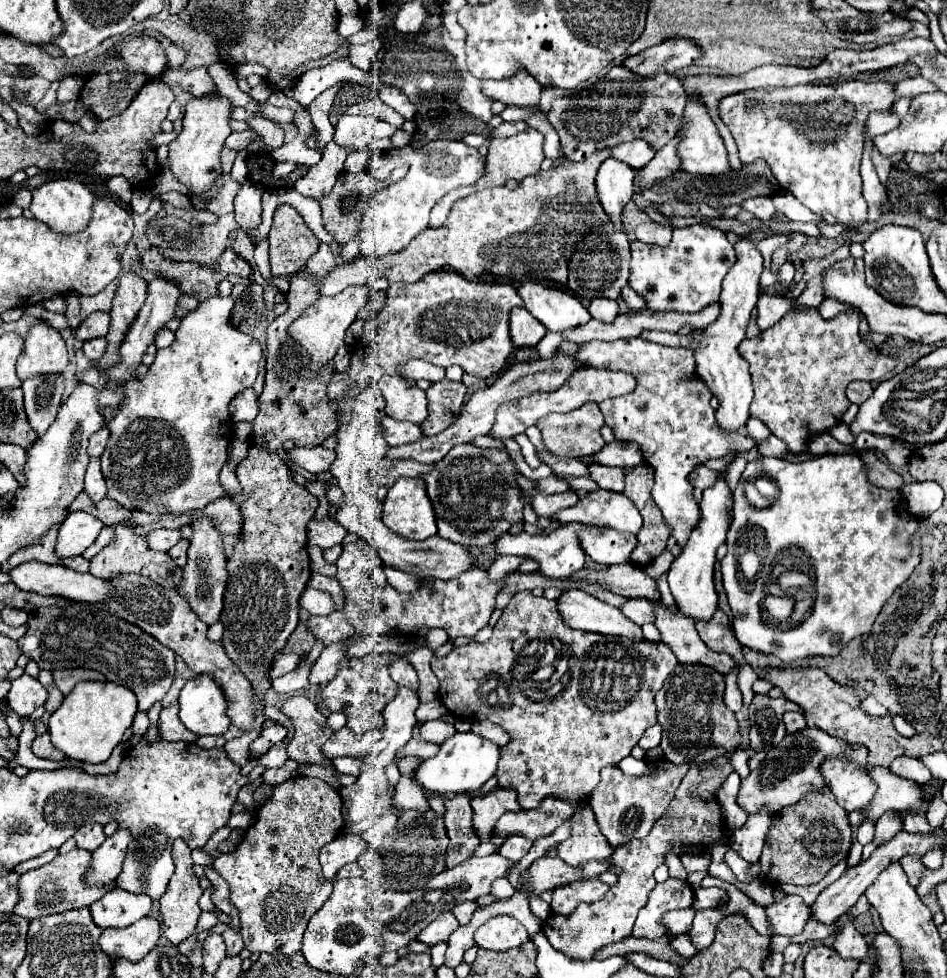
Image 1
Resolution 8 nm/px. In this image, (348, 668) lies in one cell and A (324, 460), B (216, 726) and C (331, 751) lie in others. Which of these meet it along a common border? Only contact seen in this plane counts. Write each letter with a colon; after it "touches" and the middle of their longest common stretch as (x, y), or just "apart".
A: apart
B: apart
C: touches (363, 732)

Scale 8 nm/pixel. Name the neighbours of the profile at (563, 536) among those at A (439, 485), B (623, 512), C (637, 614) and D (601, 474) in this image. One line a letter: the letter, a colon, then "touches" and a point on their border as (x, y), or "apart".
A: touches (499, 536)
B: touches (584, 523)
C: apart
D: apart

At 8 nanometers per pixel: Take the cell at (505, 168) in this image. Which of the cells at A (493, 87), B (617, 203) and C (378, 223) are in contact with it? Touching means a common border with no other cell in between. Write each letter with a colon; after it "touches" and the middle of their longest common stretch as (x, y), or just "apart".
A: apart
B: apart
C: touches (483, 173)

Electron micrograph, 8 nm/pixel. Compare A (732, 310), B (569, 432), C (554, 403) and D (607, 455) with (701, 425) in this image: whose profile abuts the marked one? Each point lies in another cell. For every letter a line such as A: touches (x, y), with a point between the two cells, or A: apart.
A: touches (682, 347)
B: touches (602, 414)
C: touches (614, 370)
D: touches (635, 445)

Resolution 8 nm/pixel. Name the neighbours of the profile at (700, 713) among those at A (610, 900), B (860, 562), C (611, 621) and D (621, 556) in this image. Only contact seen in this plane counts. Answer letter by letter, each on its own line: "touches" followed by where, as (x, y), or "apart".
A: touches (712, 759)
B: apart
C: apart
D: apart

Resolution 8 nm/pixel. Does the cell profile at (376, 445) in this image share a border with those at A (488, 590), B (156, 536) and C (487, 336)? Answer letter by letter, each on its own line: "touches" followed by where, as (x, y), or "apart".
A: touches (451, 578)
B: apart
C: touches (352, 393)

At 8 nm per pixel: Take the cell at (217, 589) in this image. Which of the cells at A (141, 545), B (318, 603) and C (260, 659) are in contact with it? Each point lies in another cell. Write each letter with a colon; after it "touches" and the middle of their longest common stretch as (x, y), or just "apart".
A: touches (182, 578)
B: apart
C: touches (225, 587)

